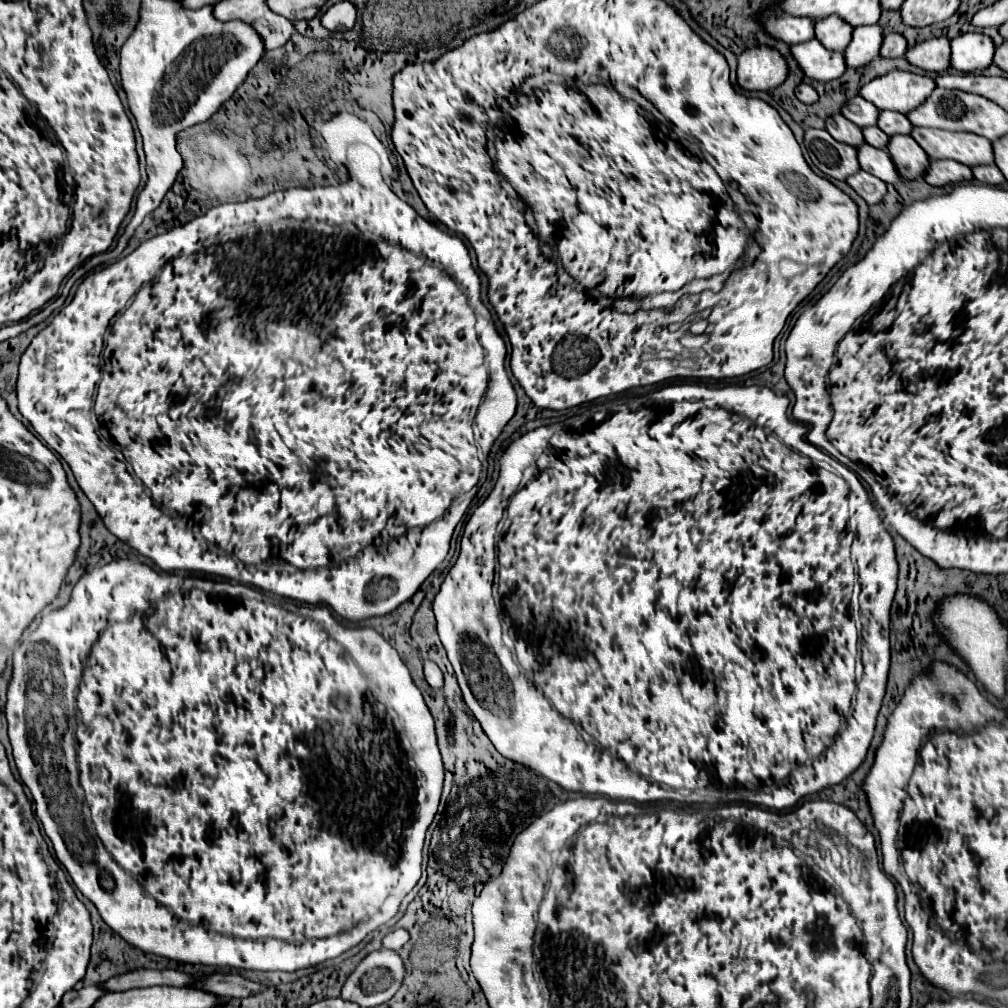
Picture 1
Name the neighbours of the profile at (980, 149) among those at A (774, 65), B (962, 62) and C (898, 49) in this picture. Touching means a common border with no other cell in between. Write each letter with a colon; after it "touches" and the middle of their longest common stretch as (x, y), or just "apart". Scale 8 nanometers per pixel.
A: apart
B: apart
C: apart

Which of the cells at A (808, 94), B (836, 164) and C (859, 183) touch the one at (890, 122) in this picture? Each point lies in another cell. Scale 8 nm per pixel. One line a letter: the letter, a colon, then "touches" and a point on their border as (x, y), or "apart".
A: apart
B: apart
C: apart

